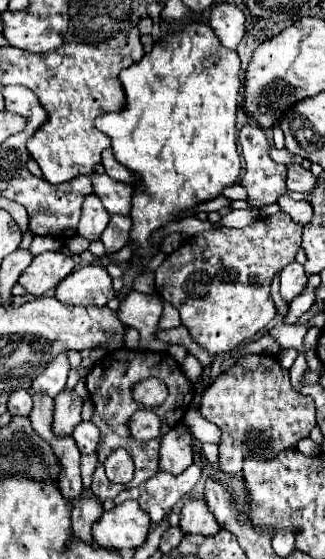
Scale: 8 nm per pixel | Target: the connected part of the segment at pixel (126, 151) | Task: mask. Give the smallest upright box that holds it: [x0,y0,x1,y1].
[95,21,241,271]

